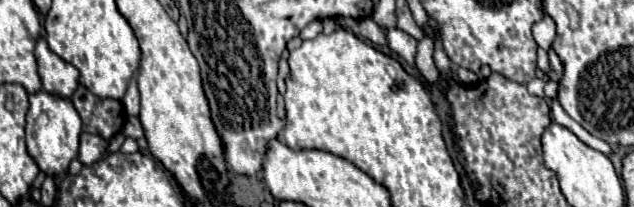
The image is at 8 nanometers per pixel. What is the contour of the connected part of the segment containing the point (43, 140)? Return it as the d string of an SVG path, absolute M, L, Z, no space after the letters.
M37 91L29 95L27 113L27 151L35 159L41 171L47 175L65 175L69 163L79 155L79 123L81 117L75 111L71 99L59 97L47 91Z

